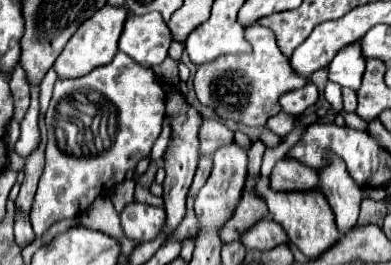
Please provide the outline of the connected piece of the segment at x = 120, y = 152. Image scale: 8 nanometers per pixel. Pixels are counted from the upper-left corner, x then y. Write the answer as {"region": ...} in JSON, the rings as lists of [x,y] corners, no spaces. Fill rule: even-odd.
{"region":[[[118,53],[112,63],[96,67],[92,73],[80,79],[58,79],[54,95],[46,113],[48,145],[46,145],[46,165],[38,183],[34,205],[30,211],[30,221],[36,237],[42,237],[56,221],[78,217],[86,211],[94,199],[124,181],[126,171],[134,169],[138,159],[148,157],[154,141],[162,131],[164,121],[164,91],[154,79],[150,67],[142,67],[126,53]]]}

